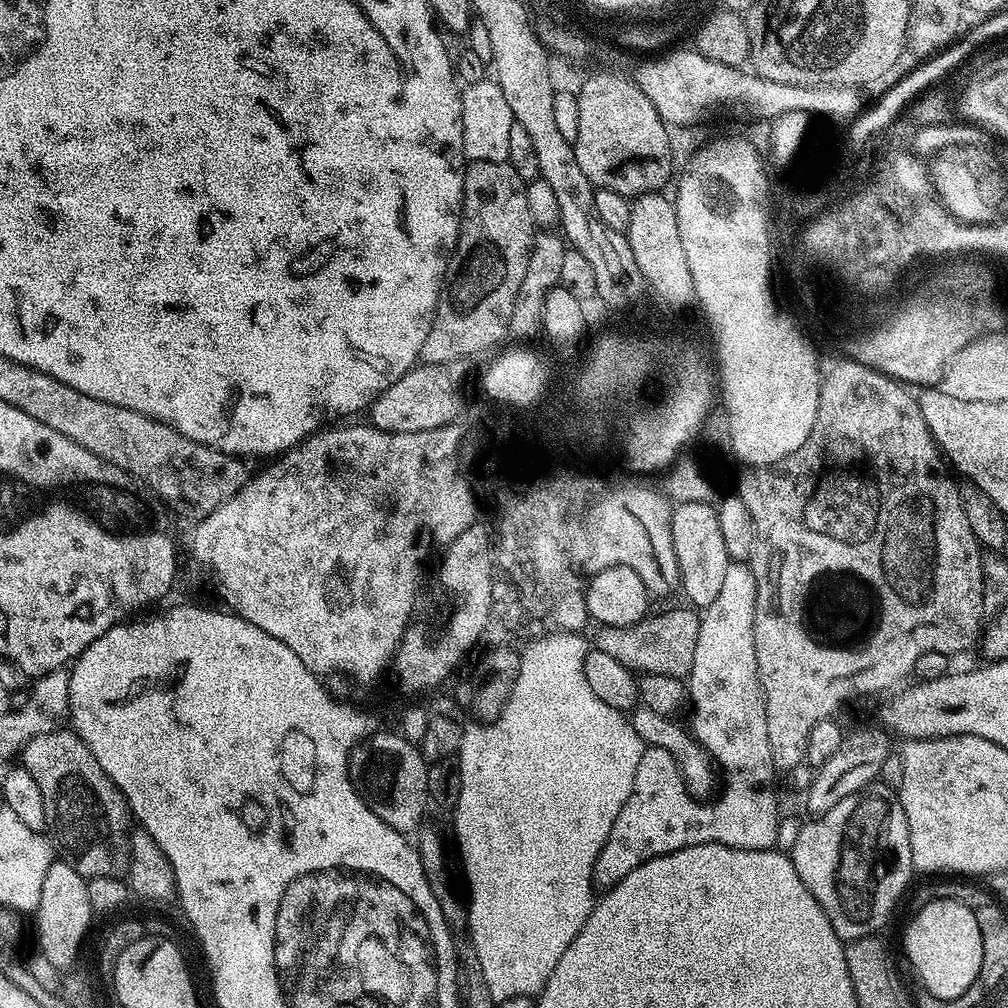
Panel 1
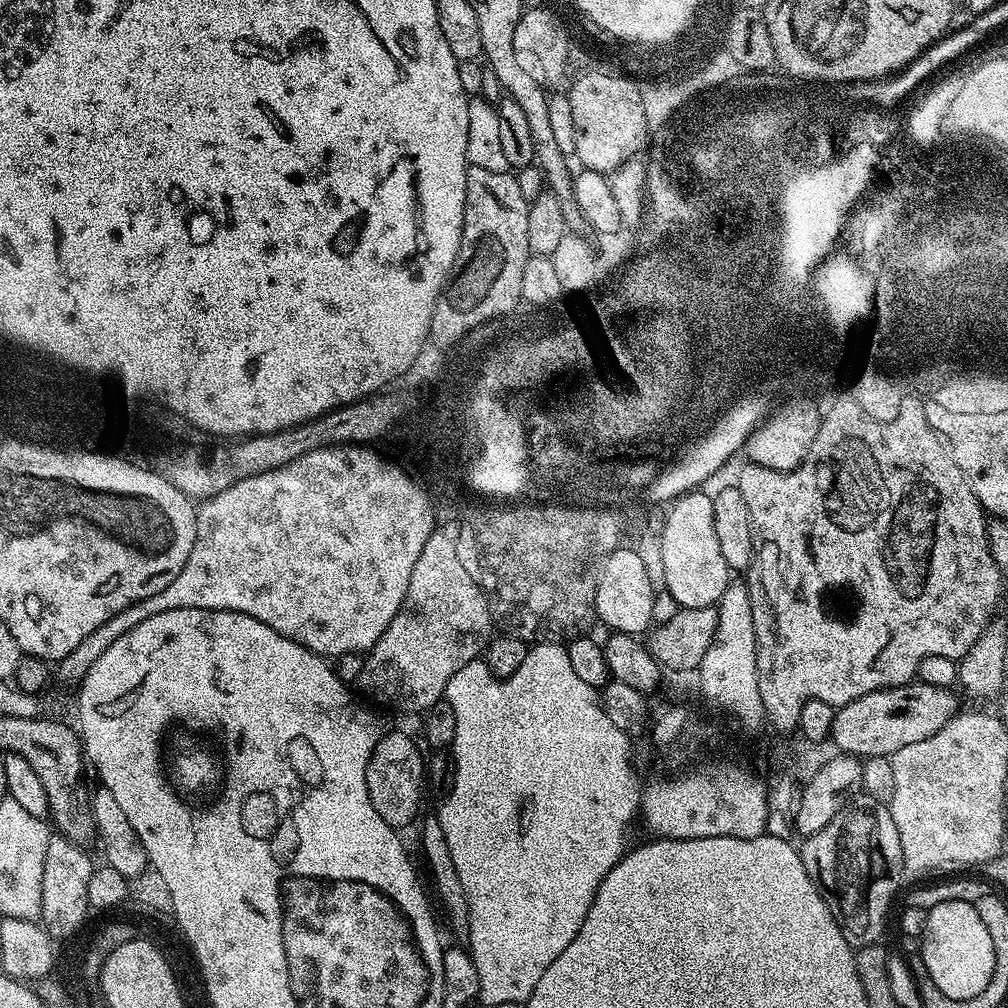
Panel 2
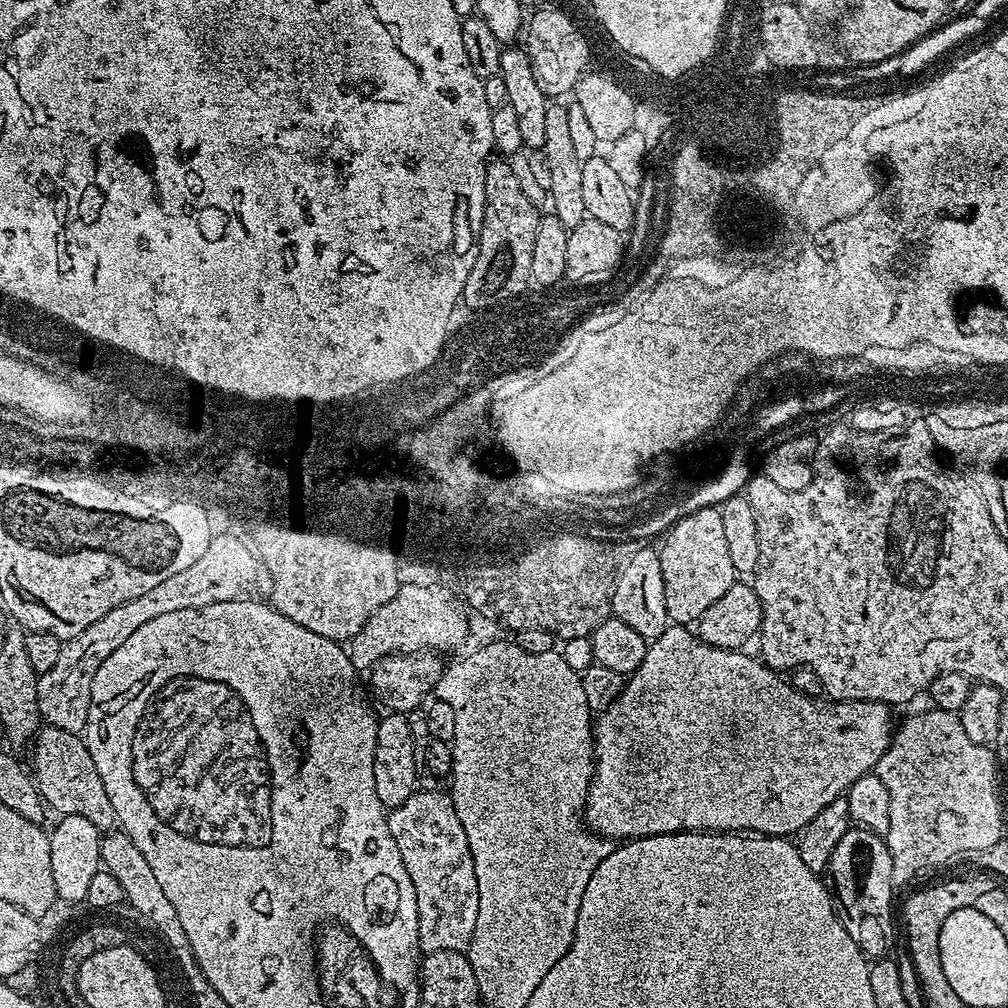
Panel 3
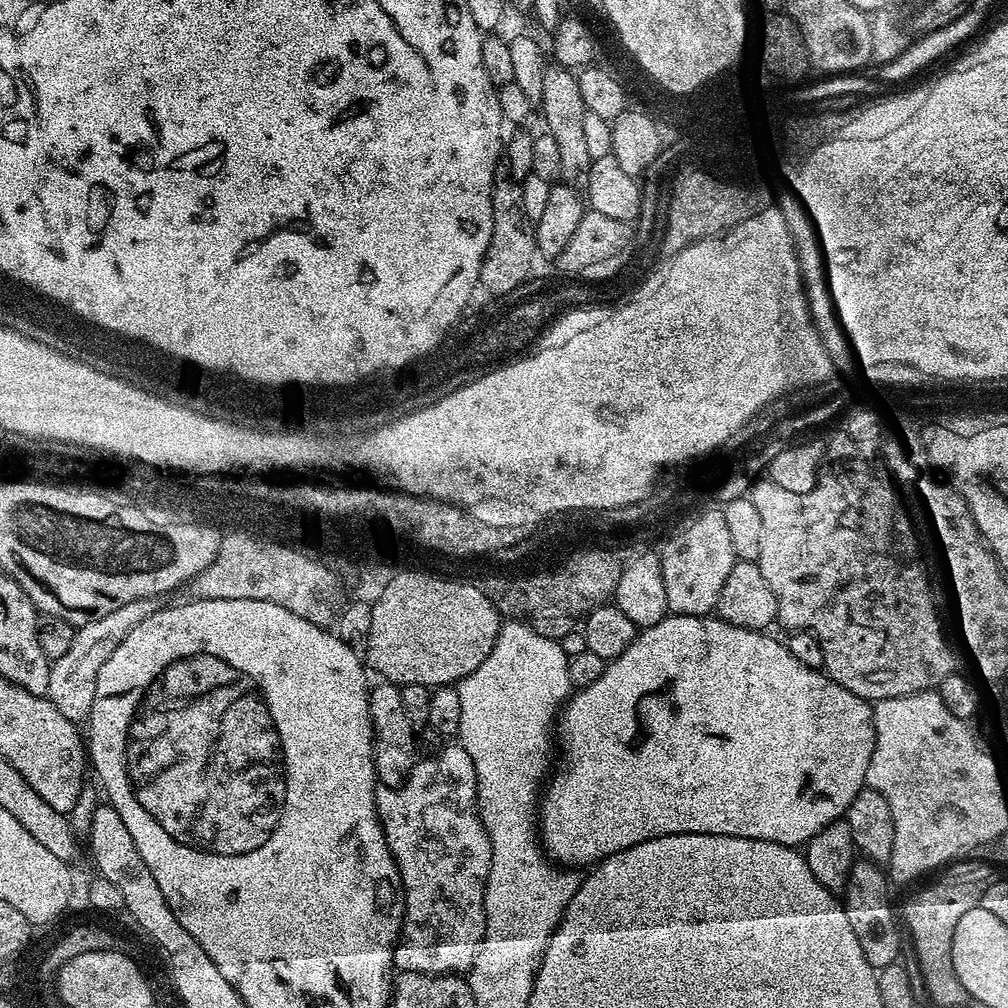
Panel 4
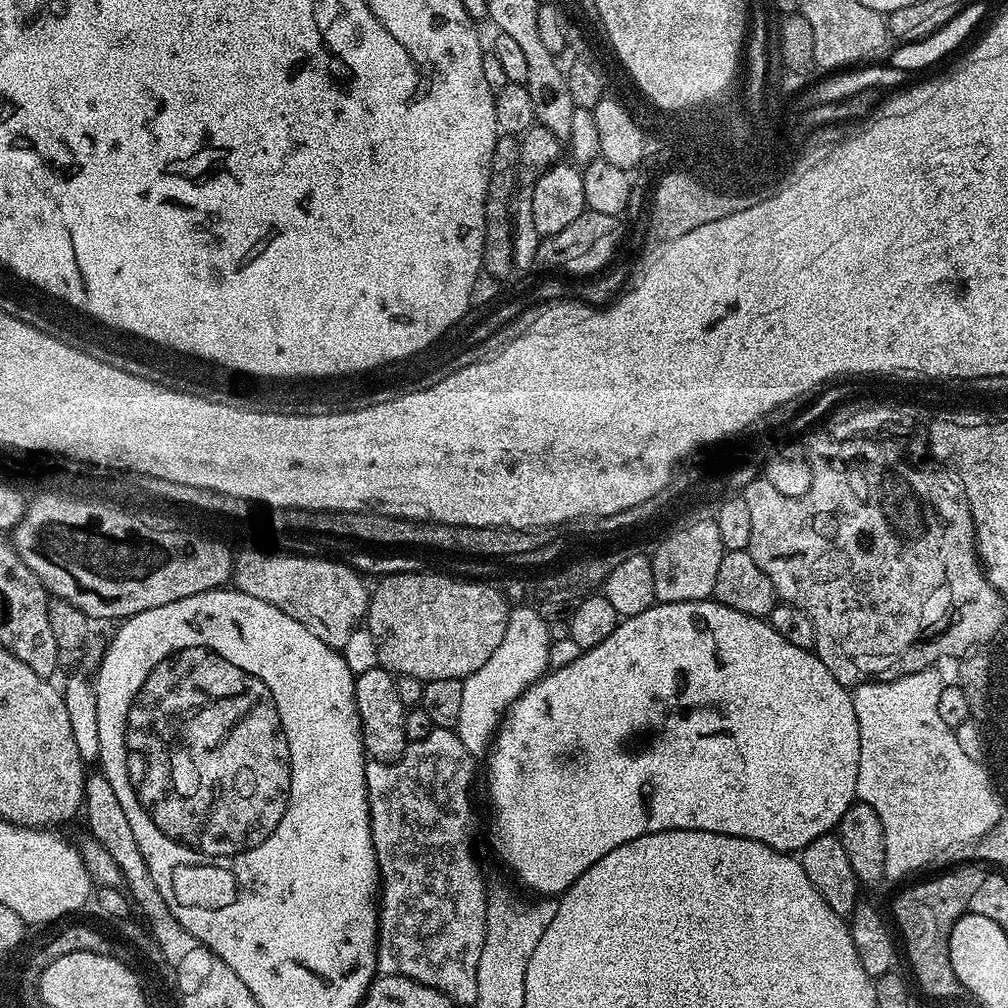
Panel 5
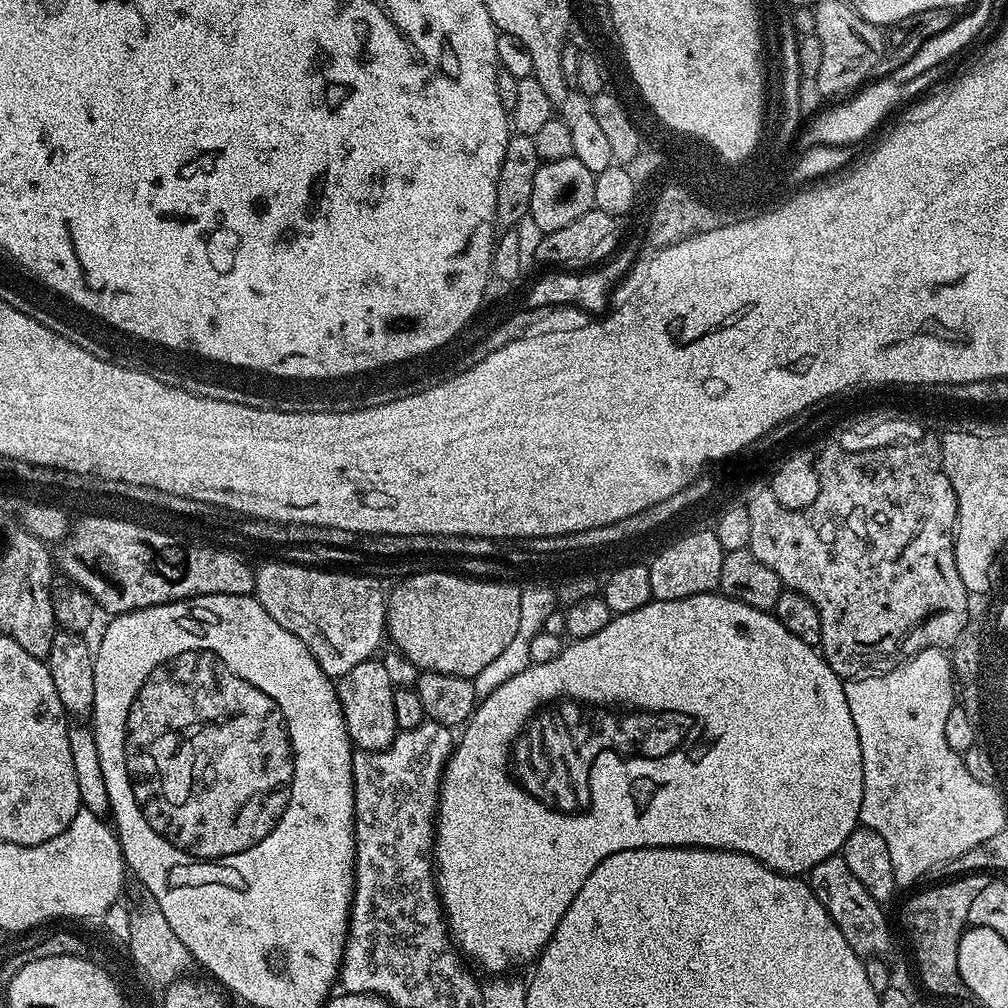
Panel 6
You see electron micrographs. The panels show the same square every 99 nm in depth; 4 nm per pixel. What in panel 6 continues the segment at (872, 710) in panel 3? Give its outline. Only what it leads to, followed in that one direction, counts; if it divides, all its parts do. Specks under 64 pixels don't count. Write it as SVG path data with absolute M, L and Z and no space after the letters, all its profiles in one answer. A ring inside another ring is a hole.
M719 591L698 594L690 598L678 598L677 600L651 599L646 606L642 606L638 610L613 615L610 623L602 630L598 630L598 634L594 634L590 638L572 640L571 643L562 648L560 656L551 659L550 662L532 664L526 670L514 674L514 678L502 682L502 686L498 686L498 690L494 690L477 703L476 711L473 712L463 731L459 733L458 743L453 747L452 755L448 757L448 762L444 766L444 776L440 780L440 802L436 806L434 825L436 891L440 893L440 902L455 947L473 965L481 964L486 971L496 972L492 974L504 974L507 973L504 972L507 968L516 968L519 964L529 963L528 965L531 965L539 957L544 947L550 942L558 922L562 922L562 914L566 914L566 910L570 910L570 902L574 902L574 894L578 894L578 890L582 890L582 882L586 882L586 878L590 878L594 866L598 866L598 862L602 862L610 854L622 850L634 850L635 848L721 848L727 852L741 852L752 856L758 862L765 864L767 868L782 872L786 876L799 877L801 874L811 872L814 866L818 866L818 862L837 855L843 849L846 838L850 838L852 831L860 824L863 789L862 746L858 738L858 730L854 726L854 718L850 718L850 705L846 703L844 681L840 679L838 674L834 674L834 670L815 647L807 645L806 642L802 642L801 638L796 638L794 634L786 630L786 627L776 619L771 611L756 609L752 605L746 605L721 594Z

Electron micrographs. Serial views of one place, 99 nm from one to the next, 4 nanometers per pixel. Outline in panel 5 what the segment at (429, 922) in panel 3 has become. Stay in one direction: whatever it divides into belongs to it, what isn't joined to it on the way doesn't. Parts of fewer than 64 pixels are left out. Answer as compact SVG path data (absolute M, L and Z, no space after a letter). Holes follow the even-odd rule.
M433 728L429 737L422 742L408 744L400 760L387 764L381 760L369 759L364 766L366 790L368 791L368 813L372 823L372 845L376 855L378 873L378 943L376 962L379 971L386 976L404 976L426 988L433 988L444 996L449 996L457 1006L475 1005L478 994L478 958L482 958L482 946L488 929L489 893L484 893L484 872L476 861L472 849L472 783L476 780L477 761L462 746L455 731L451 728Z

